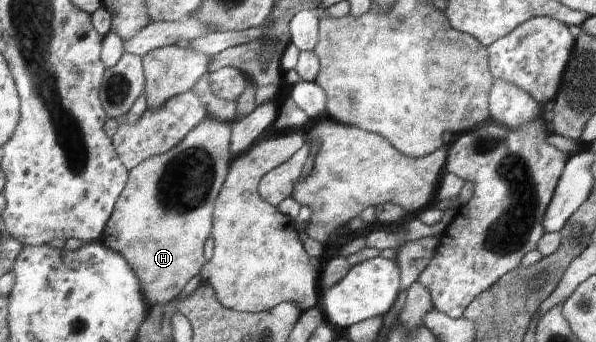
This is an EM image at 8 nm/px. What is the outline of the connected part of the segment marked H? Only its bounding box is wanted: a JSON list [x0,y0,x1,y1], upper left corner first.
[102,117,233,305]

